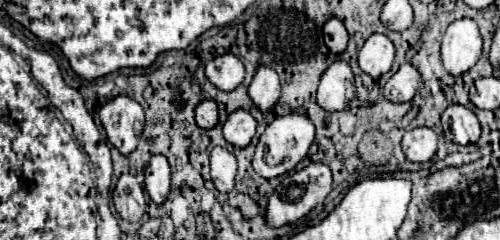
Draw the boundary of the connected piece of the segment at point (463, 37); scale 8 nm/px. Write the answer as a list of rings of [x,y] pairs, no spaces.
[[[461,18],[449,24],[441,40],[441,58],[449,74],[459,76],[475,66],[481,56],[481,34],[477,22]]]

